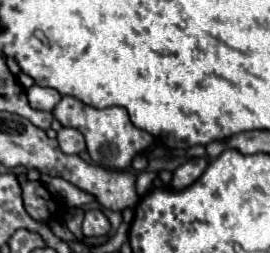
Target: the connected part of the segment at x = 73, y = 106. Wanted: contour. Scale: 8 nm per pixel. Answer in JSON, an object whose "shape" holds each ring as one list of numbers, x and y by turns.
{"shape":[[63,96,61,102,53,108,53,116,63,126,77,128,79,132,83,132,89,156,93,158,93,162,97,162,97,164,101,164,105,168,119,168,119,170,129,168,133,156,147,150,151,146,151,142,153,142,153,136,139,130,139,128,135,128,131,124,131,120,129,120,127,110,119,108,119,106,97,110,97,108,91,108,91,106,83,104,83,102,79,102,73,96]]}

